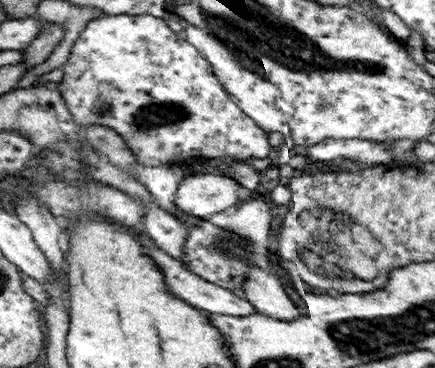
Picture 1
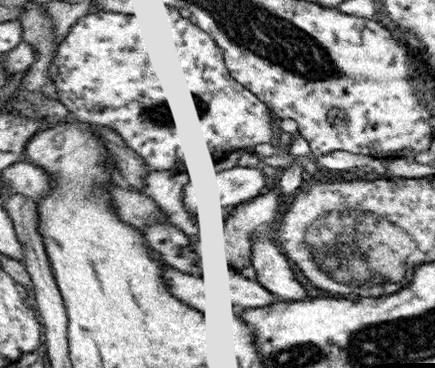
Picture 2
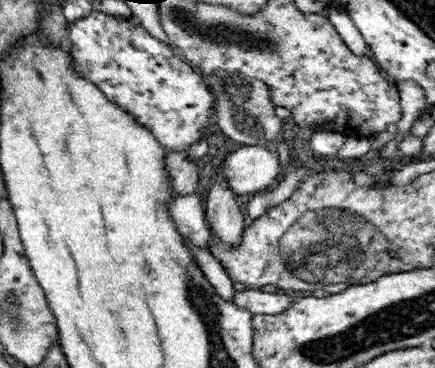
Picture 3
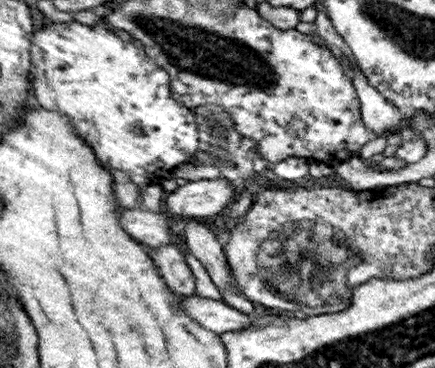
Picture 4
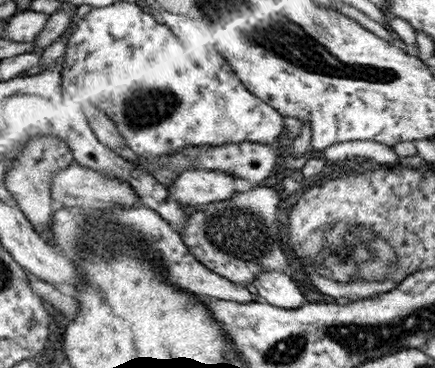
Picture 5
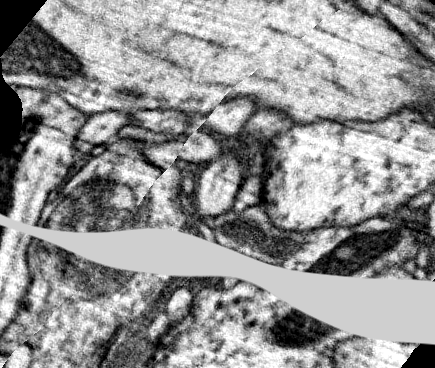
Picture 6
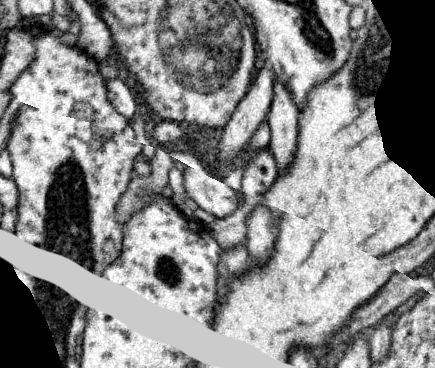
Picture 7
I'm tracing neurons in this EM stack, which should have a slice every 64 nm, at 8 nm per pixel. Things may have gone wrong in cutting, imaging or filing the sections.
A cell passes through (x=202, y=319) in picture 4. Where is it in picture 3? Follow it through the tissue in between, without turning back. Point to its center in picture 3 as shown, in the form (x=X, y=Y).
(x=260, y=303)

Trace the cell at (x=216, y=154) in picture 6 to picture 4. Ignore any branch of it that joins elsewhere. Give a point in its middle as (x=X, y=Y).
(x=200, y=239)

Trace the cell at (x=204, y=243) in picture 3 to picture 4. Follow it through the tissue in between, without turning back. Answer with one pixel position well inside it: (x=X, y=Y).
(x=151, y=229)

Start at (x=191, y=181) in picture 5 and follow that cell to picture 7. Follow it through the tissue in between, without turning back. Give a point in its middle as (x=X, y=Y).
(x=207, y=187)

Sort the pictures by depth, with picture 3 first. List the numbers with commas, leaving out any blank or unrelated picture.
3, 6, 4, 7, 2, 1, 5

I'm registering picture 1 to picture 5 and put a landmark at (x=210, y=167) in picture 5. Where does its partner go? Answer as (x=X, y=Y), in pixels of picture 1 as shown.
(x=204, y=175)

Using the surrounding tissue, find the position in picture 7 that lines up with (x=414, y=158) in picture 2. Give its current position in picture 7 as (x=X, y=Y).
(x=80, y=29)

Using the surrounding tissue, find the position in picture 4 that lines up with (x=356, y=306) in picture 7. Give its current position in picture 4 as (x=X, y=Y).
(x=26, y=281)

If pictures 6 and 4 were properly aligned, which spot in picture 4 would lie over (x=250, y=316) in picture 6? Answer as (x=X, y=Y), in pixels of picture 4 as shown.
(x=260, y=107)

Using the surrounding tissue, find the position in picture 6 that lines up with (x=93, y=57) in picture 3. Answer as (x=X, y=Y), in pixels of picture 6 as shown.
(x=405, y=140)

